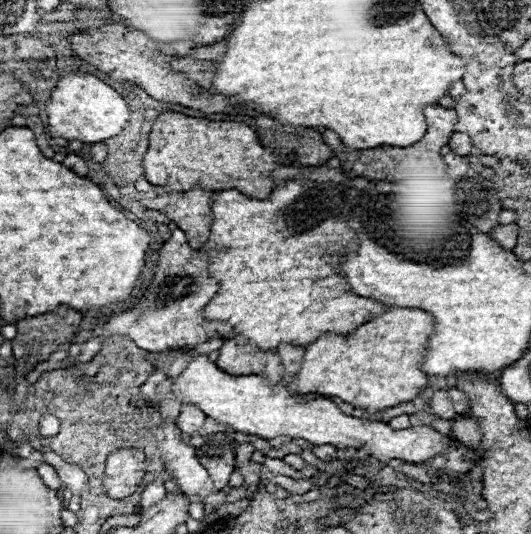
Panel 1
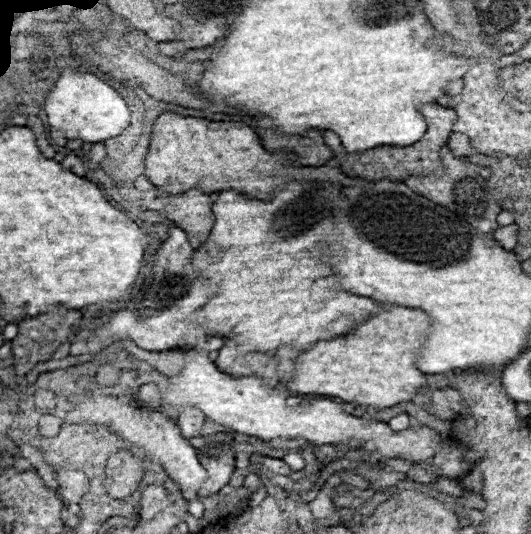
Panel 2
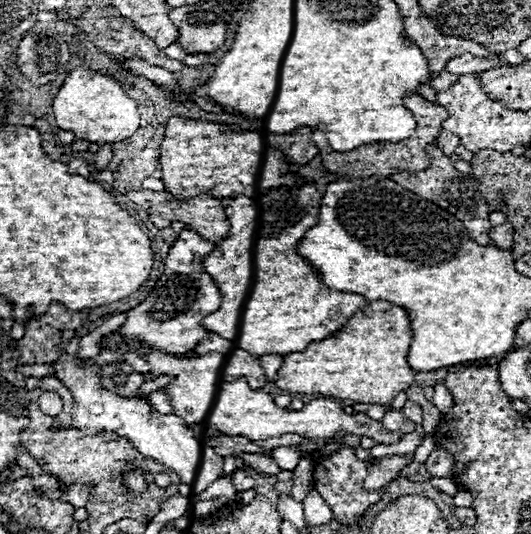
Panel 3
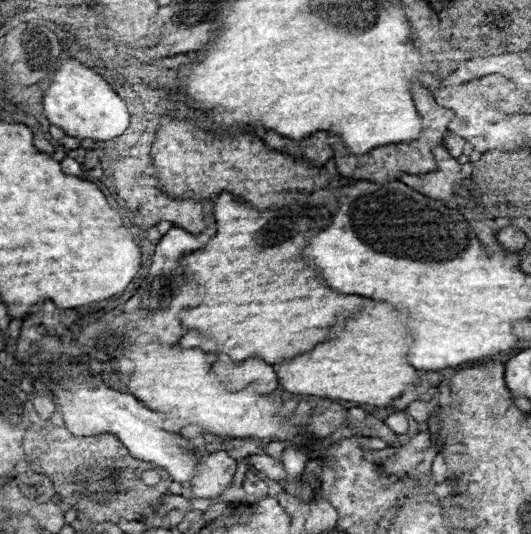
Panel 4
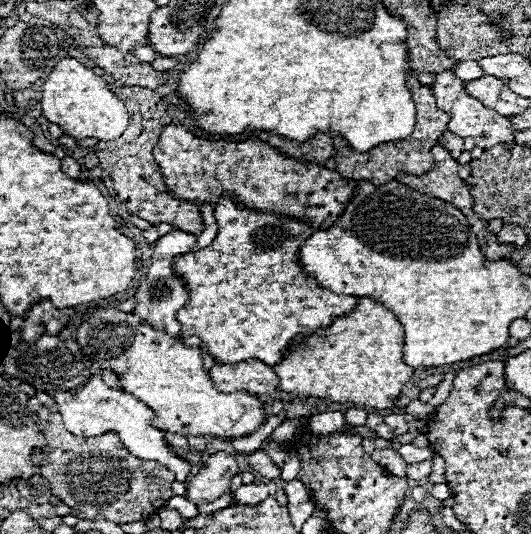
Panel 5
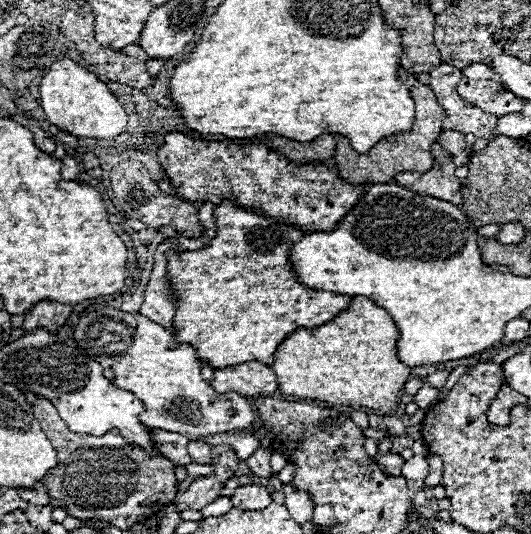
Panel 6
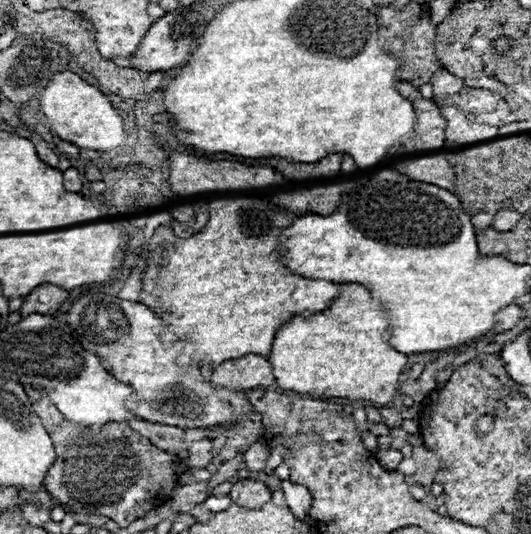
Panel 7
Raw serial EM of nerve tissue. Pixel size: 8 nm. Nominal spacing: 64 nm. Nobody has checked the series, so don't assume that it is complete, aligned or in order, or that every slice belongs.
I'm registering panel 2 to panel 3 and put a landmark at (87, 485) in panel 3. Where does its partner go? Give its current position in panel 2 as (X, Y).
(79, 483)

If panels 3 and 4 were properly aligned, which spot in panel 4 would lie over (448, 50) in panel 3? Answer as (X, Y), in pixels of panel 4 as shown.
(457, 52)

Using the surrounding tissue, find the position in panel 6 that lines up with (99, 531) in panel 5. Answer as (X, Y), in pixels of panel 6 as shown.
(99, 531)

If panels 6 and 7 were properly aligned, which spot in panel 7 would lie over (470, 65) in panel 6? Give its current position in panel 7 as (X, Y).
(472, 73)

